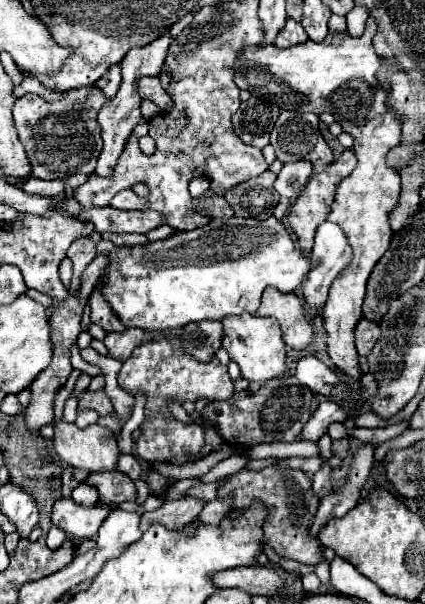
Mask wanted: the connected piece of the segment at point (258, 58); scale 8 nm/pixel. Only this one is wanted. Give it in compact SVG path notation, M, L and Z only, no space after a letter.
M367 19L365 33L361 37L351 37L347 31L329 31L321 43L307 39L305 43L291 45L287 49L279 49L275 45L249 45L239 53L233 65L235 83L239 89L249 91L253 97L273 101L279 109L287 111L317 115L331 111L343 131L355 137L353 151L359 163L355 171L337 187L337 195L327 217L327 221L337 223L347 235L347 241L353 249L353 259L349 267L337 275L337 281L333 281L323 311L329 357L333 365L351 379L361 377L353 331L361 319L365 283L375 263L389 249L393 237L389 213L397 207L401 195L399 175L393 173L393 169L389 169L385 163L387 153L401 141L401 121L397 121L393 109L387 109L387 91L381 89L375 79L375 73L381 65L381 59L371 43L375 33L375 21Z

